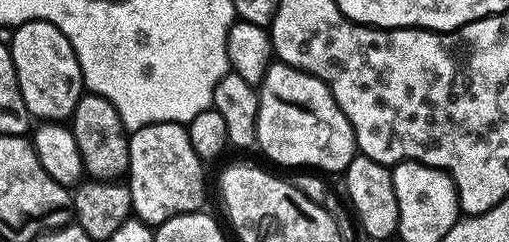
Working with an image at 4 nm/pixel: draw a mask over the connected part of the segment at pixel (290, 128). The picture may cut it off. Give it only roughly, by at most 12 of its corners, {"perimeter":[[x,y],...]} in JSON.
{"perimeter":[[270,62],[256,146],[293,169],[344,172],[353,127],[315,76]]}

